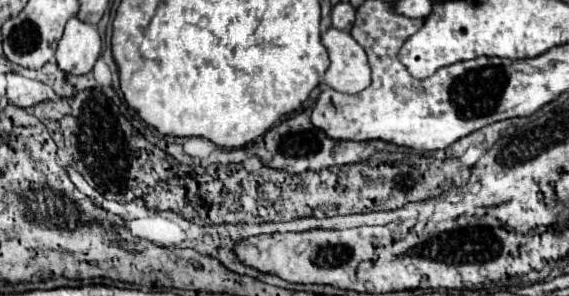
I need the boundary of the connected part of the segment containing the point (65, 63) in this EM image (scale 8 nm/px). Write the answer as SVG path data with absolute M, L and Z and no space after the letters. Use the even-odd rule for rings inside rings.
M72 17L56 49L58 67L72 75L84 75L92 69L102 51L102 39L94 25Z

